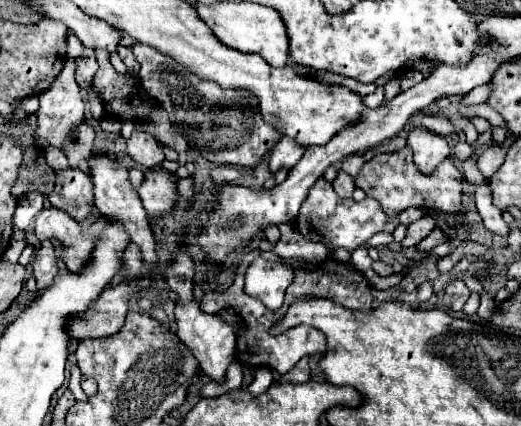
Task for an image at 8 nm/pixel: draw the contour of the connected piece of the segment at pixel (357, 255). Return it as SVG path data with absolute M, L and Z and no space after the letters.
M360 247L353 251L351 260L354 267L361 272L364 272L368 268L371 268L373 263L373 260L368 254L368 250Z

